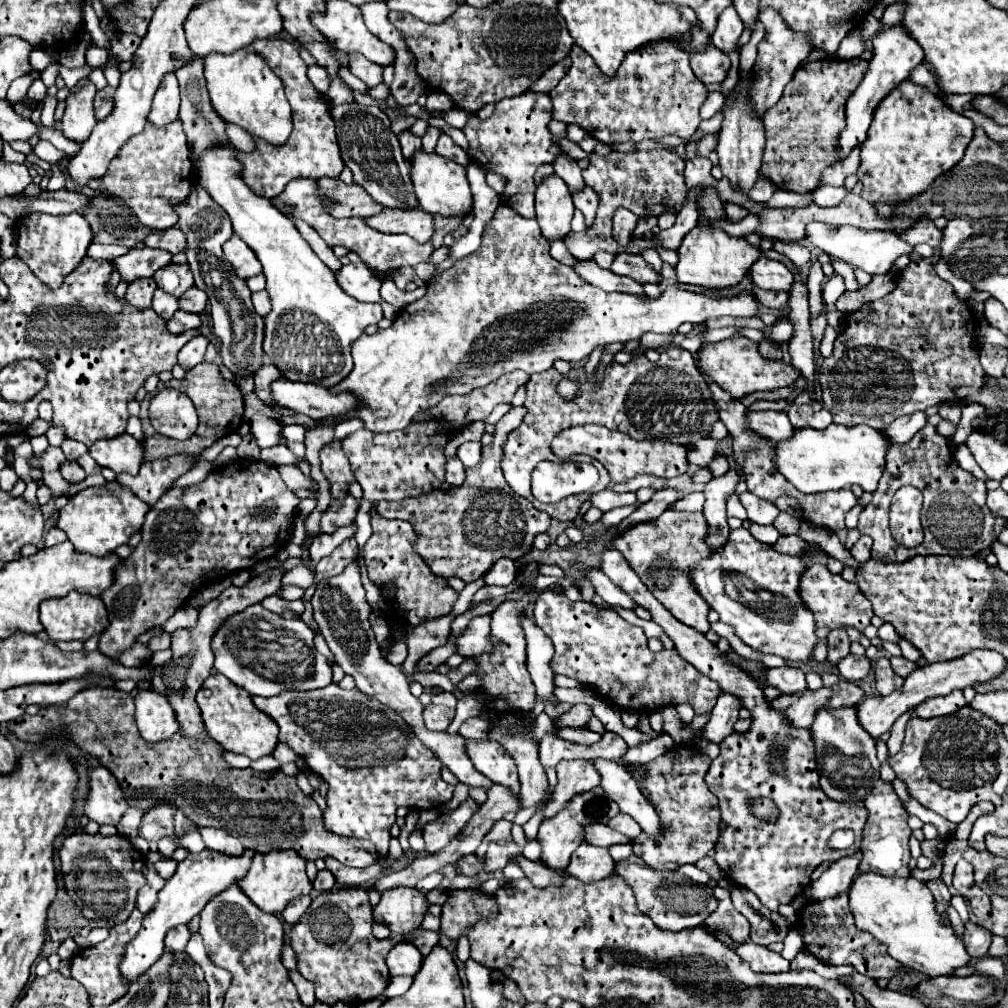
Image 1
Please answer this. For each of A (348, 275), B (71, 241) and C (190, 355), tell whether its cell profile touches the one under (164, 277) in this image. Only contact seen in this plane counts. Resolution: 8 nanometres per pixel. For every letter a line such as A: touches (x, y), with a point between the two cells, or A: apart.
A: apart
B: apart
C: apart

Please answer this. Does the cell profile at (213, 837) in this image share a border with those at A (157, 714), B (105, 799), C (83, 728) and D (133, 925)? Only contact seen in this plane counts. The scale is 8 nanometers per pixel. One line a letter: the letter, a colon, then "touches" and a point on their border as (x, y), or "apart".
A: apart
B: apart
C: touches (226, 831)
D: apart

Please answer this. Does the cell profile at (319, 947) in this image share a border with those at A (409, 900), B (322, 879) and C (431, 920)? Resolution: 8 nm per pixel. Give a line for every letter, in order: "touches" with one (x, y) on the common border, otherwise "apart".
A: touches (405, 932)
B: touches (323, 892)
C: touches (429, 929)

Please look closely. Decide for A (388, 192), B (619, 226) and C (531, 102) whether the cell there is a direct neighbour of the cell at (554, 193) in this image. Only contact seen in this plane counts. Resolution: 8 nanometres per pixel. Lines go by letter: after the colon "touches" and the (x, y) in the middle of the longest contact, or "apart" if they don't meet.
A: apart
B: apart
C: touches (534, 201)

